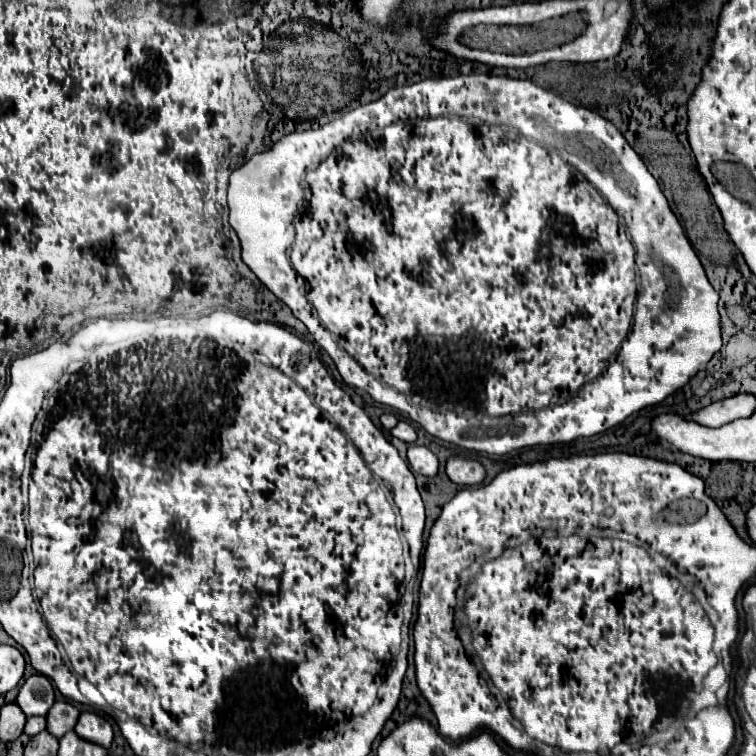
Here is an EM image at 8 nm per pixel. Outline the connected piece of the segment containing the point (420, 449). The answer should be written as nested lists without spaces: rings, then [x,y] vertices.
[[[411,444],[407,448],[407,460],[409,460],[413,472],[417,472],[417,474],[423,474],[423,476],[429,476],[429,478],[437,474],[437,468],[439,468],[437,456],[427,446]]]

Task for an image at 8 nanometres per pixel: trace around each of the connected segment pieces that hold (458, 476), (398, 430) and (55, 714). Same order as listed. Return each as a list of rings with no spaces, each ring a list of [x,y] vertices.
[[[453,454],[447,458],[445,468],[447,468],[447,476],[461,486],[475,486],[475,484],[481,484],[485,478],[483,464],[473,456]]]
[[[401,420],[401,422],[391,430],[391,434],[393,434],[393,436],[397,436],[399,440],[403,440],[403,442],[409,442],[409,444],[417,440],[415,428],[413,428],[409,422],[405,422],[405,420]]]
[[[55,702],[47,714],[47,730],[61,738],[69,730],[73,730],[73,724],[77,724],[79,710],[71,702]]]

